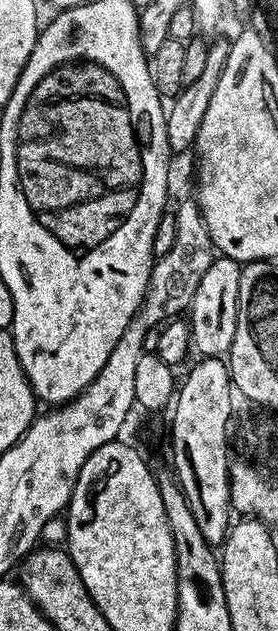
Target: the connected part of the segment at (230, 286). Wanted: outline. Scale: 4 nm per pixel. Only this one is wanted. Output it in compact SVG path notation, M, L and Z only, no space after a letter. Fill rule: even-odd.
M216 256L214 263L205 271L201 283L197 286L197 295L193 295L189 310L191 323L191 343L194 352L200 358L226 358L233 347L233 335L237 335L237 315L239 314L239 292L241 291L241 265L232 257Z

